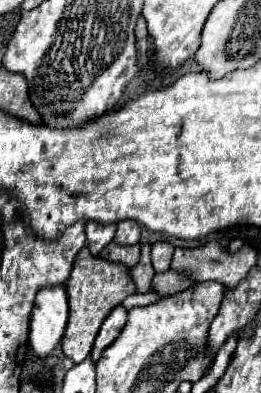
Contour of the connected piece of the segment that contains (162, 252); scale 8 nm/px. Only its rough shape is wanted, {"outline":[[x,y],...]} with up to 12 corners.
{"outline":[[166,241],[152,245],[156,273],[170,269],[174,245]]}

